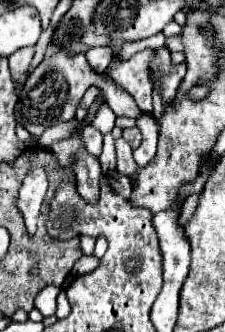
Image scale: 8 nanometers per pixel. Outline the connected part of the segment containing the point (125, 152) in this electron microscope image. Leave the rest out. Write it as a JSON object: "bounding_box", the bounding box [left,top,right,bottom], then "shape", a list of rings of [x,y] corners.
{"bounding_box":[116,140,136,174],"shape":[[[116,140],[116,172],[118,174],[132,174],[136,170],[136,162],[132,158],[132,148],[126,140]]]}

